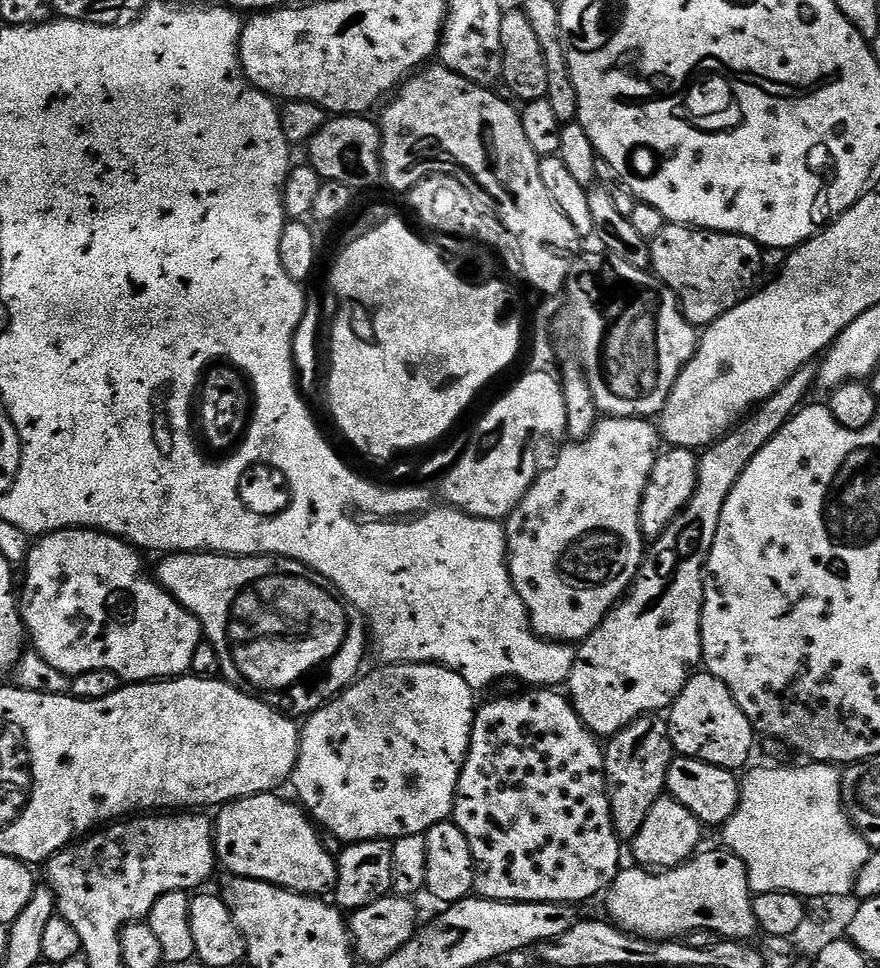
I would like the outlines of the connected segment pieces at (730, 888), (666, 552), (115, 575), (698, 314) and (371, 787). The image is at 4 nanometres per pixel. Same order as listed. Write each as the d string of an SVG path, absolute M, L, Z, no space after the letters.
M701 851L684 864L667 870L631 866L617 872L606 892L611 923L646 940L676 940L687 937L689 932L706 930L726 940L751 941L758 929L748 871L732 852L719 851Z
M815 363L805 364L774 395L745 416L727 436L720 437L715 444L709 444L703 449L698 460L700 469L696 493L688 505L672 519L670 526L666 526L654 546L647 549L644 561L640 564L640 573L636 575L627 595L576 648L576 661L570 670L566 692L578 718L592 731L593 736L611 738L628 724L634 723L639 716L660 714L671 708L688 677L693 675L694 669L701 663L700 615L704 605L704 569L718 534L722 506L726 506L730 490L734 490L742 470L750 466L754 454L758 454L758 450L762 450L762 446L766 446L766 442L770 442L770 438L774 438L774 434L778 434L784 423L792 419L809 399L808 391L816 384L817 371Z
M63 528L39 537L33 544L36 545L33 548L29 547L26 552L26 567L23 569L24 589L19 589L18 592L20 619L24 621L24 630L31 647L43 660L50 662L50 666L54 666L56 672L62 672L71 678L78 674L86 674L90 670L110 670L118 674L124 682L159 682L179 678L191 669L194 650L202 643L200 623L149 573L149 577L144 573L144 564L140 561L141 553L127 540L110 532L97 532L94 528Z
M665 223L662 234L650 242L650 247L651 271L675 294L685 318L693 326L707 326L722 318L722 314L734 310L734 306L757 291L761 283L761 245L745 236L736 236L732 232L709 232L707 228L690 228L687 224Z
M384 664L379 667L373 672L365 671L355 684L351 684L335 700L328 701L324 707L303 721L300 728L300 749L296 755L296 769L290 777L290 784L296 787L295 799L302 805L305 813L325 833L328 831L330 835L344 840L345 845L361 844L364 840L395 842L402 836L419 836L434 825L445 823L451 817L452 807L456 801L458 778L460 771L464 769L464 760L468 757L472 724L478 711L477 693L454 670L444 668L440 664Z

